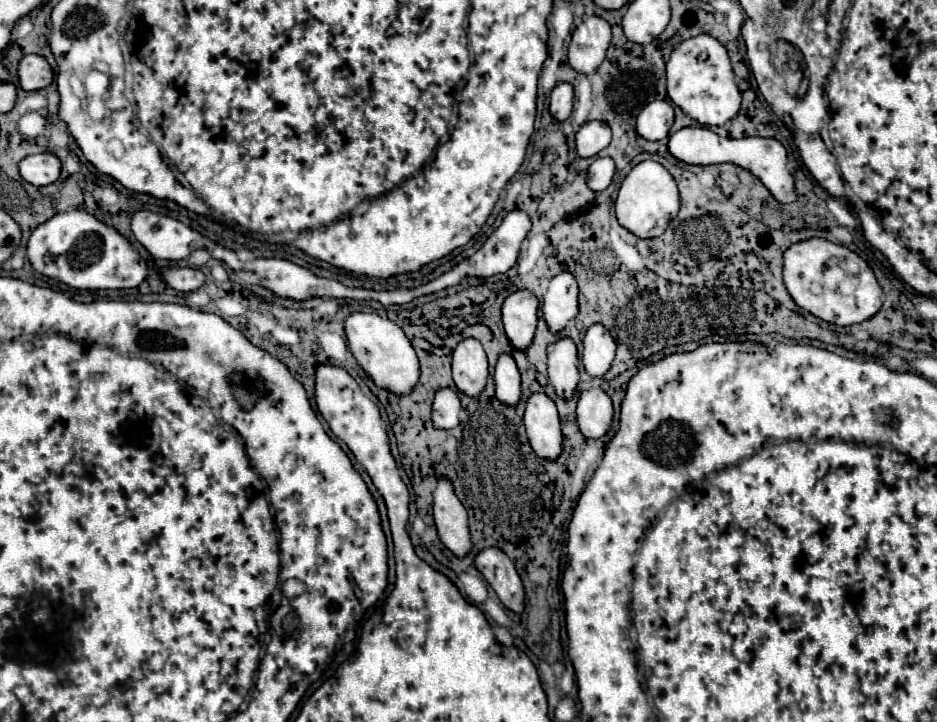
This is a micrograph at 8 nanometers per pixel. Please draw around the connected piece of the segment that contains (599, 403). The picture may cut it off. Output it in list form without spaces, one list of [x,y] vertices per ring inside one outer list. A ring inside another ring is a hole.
[[[589,389],[579,395],[577,423],[587,439],[601,439],[611,431],[613,405],[603,389]]]

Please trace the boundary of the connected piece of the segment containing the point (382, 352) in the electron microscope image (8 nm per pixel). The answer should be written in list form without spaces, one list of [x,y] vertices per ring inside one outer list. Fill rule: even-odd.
[[[353,313],[345,321],[345,335],[353,357],[377,387],[387,389],[395,395],[409,395],[417,387],[421,377],[419,359],[411,341],[405,337],[399,325],[379,317],[377,313]]]

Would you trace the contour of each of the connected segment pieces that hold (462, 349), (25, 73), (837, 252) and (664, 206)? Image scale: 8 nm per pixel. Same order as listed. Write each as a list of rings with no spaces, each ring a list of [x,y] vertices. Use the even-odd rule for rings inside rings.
[[[463,339],[453,351],[453,381],[457,391],[479,397],[487,383],[487,357],[477,339]]]
[[[25,55],[17,67],[19,85],[25,91],[45,89],[53,81],[53,71],[49,63],[39,55]]]
[[[807,239],[801,243],[791,245],[785,255],[783,255],[783,283],[789,291],[789,295],[793,297],[793,301],[809,311],[811,315],[833,323],[833,325],[855,325],[855,323],[863,323],[867,319],[871,319],[883,305],[883,291],[875,279],[875,273],[871,271],[871,267],[853,251],[849,251],[843,245],[831,243],[827,239]],[[831,257],[845,257],[845,259],[853,259],[859,265],[859,283],[855,285],[855,293],[839,293],[839,291],[831,291],[827,287],[823,287],[823,267]]]
[[[643,161],[635,165],[625,177],[617,201],[615,201],[617,221],[621,227],[637,235],[639,239],[653,239],[665,233],[671,219],[677,217],[679,211],[679,191],[671,173],[655,161]]]

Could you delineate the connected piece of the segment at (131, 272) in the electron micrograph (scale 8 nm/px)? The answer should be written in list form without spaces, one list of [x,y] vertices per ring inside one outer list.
[[[87,211],[57,213],[53,219],[41,223],[27,241],[27,259],[37,273],[51,279],[59,279],[73,289],[133,289],[141,285],[147,277],[147,265],[139,257],[139,253],[133,251],[131,243],[121,237],[113,227],[97,221]]]

